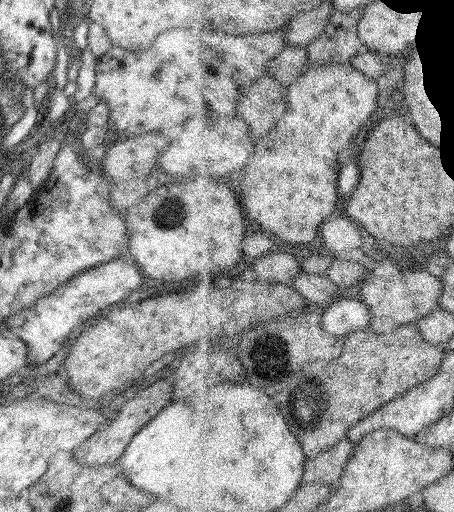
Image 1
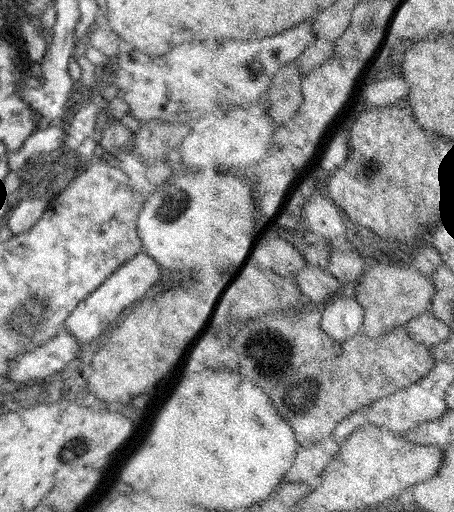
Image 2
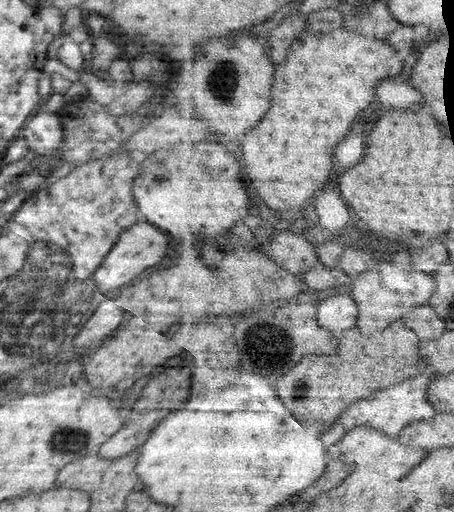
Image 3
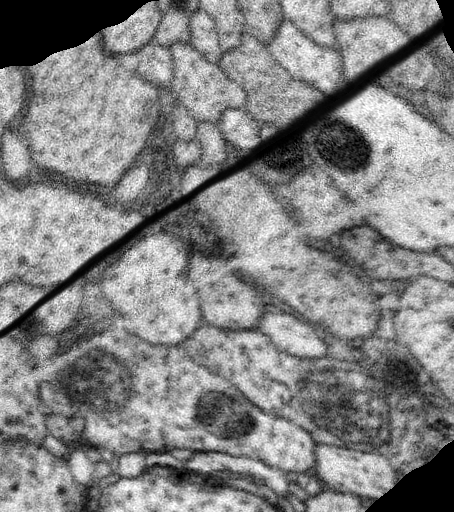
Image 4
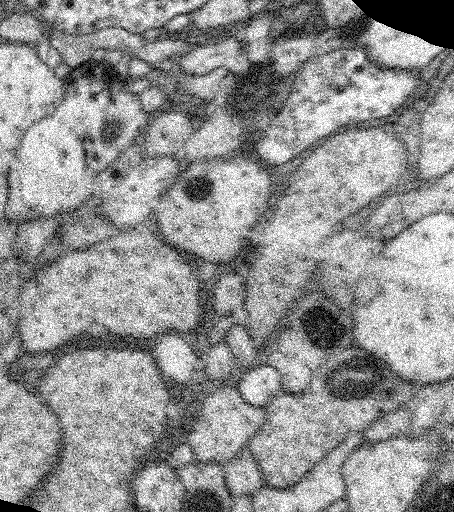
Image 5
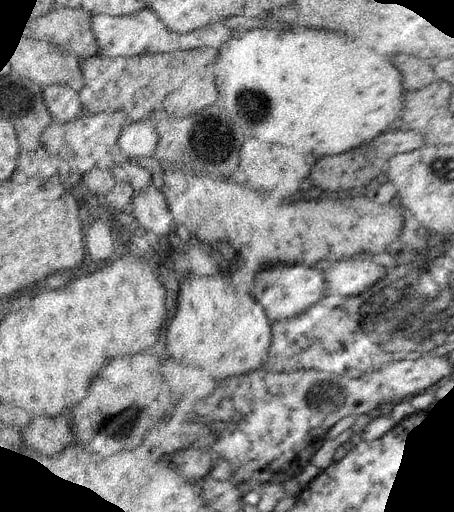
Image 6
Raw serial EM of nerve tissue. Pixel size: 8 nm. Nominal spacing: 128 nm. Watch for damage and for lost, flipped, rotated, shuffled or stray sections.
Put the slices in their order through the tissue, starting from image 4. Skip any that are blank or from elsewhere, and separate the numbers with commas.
4, 6, 3, 2, 1, 5

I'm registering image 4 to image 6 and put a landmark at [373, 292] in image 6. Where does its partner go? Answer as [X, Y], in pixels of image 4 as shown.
[320, 359]

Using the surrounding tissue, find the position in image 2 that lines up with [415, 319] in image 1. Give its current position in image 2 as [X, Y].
[401, 322]

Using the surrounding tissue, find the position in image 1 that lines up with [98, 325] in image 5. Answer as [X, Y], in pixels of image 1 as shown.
[334, 161]

